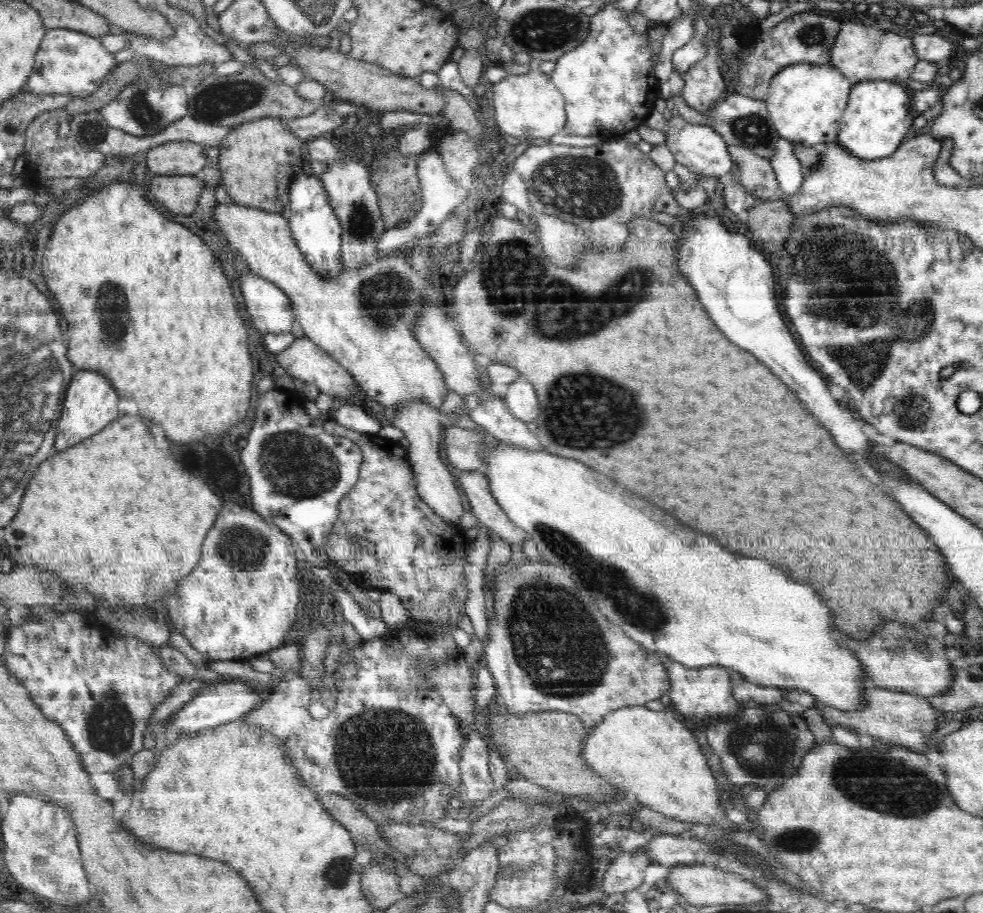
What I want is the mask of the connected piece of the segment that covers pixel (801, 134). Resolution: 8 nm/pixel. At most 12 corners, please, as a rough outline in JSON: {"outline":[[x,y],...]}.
{"outline":[[792,64],[764,100],[781,138],[834,143],[852,86]]}

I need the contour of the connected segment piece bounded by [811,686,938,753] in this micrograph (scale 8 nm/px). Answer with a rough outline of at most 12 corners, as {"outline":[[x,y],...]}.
{"outline":[[872,686],[860,711],[820,702],[830,727],[926,753],[938,728],[929,698]]}

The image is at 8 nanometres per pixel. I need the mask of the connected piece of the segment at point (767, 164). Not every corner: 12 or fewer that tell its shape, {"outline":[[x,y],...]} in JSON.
{"outline":[[728,145],[741,183],[758,200],[778,190],[771,162],[749,148]]}

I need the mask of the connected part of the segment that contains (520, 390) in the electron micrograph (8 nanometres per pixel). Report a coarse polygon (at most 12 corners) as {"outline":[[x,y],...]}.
{"outline":[[518,377],[504,388],[509,411],[527,423],[540,416],[535,388]]}

